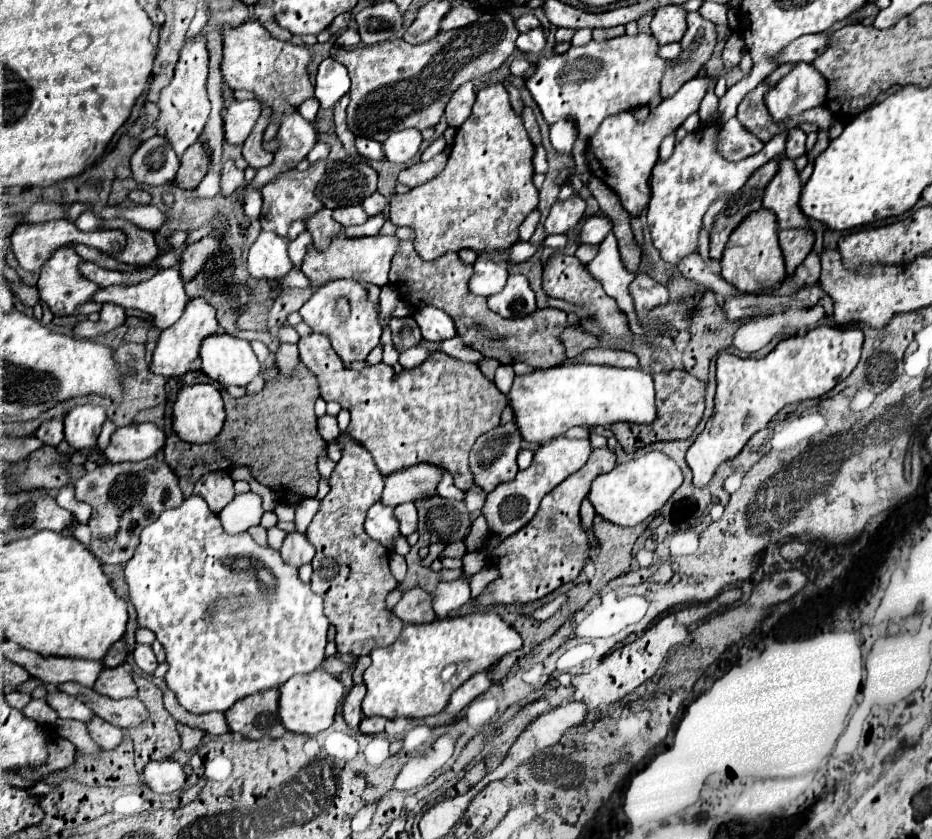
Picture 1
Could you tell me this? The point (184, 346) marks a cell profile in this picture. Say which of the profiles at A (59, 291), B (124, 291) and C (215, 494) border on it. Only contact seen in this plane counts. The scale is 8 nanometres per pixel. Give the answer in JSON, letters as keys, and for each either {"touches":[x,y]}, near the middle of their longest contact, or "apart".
{"A":"apart","B":{"touches":[178,318]},"C":"apart"}

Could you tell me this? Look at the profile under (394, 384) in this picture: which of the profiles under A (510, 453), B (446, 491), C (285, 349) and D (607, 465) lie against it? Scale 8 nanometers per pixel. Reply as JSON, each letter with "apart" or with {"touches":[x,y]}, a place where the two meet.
{"A":{"touches":[470,450]},"B":{"touches":[453,481]},"C":{"touches":[298,351]},"D":"apart"}

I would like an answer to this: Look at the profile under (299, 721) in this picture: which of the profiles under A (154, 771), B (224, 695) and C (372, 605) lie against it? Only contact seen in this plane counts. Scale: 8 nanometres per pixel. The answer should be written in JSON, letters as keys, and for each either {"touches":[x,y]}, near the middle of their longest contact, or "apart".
{"A":"apart","B":{"touches":[297,674]},"C":"apart"}

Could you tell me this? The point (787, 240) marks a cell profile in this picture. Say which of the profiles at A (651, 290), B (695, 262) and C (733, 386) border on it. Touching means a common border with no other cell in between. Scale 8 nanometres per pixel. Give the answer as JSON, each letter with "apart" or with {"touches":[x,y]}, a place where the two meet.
{"A":"apart","B":"apart","C":"apart"}

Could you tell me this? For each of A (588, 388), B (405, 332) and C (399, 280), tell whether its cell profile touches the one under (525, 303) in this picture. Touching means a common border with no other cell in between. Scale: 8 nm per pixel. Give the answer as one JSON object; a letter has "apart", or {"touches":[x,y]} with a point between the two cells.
{"A":"apart","B":"apart","C":{"touches":[507,317]}}

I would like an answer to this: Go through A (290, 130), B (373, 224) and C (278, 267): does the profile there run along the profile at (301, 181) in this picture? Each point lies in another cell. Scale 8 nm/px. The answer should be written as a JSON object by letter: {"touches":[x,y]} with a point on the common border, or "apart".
{"A":{"touches":[278,175]},"B":"apart","C":{"touches":[274,233]}}

